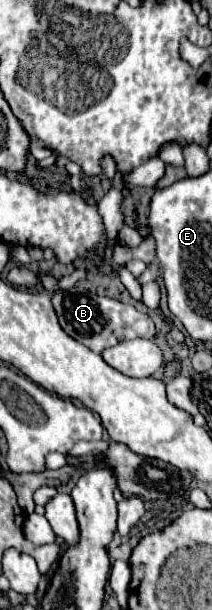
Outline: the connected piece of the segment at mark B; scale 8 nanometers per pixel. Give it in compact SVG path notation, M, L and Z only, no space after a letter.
M41 272L41 284L43 288L53 292L53 308L57 312L59 324L61 328L73 336L77 342L85 344L87 348L91 348L95 354L101 354L105 348L111 348L115 344L119 344L121 340L133 340L133 338L153 338L155 336L155 324L153 320L139 312L135 306L131 304L123 304L115 298L109 296L99 296L95 292L89 292L81 286L73 286L69 290L59 290L59 280L47 272Z

